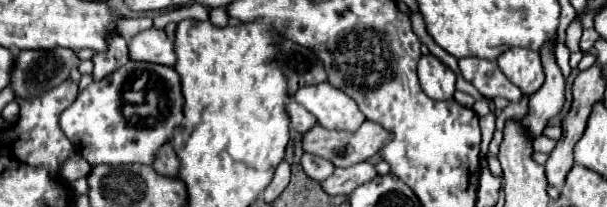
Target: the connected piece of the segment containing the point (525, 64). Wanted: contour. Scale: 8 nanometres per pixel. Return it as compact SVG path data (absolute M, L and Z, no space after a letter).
M511 48L497 58L501 72L517 86L523 94L531 96L543 86L545 72L539 52L527 48Z

